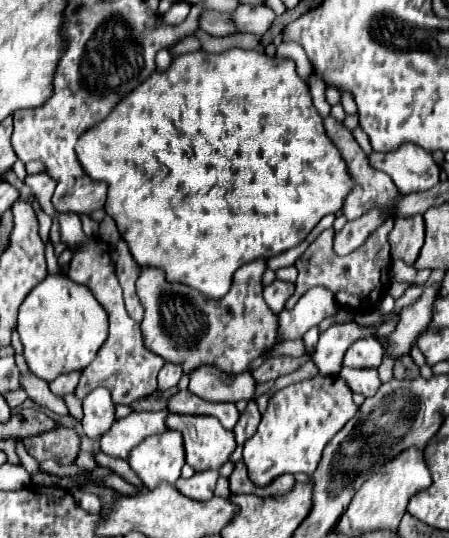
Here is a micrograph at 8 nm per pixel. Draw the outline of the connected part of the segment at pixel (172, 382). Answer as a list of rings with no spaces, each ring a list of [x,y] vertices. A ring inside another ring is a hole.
[[[166,363],[158,373],[158,391],[166,391],[170,387],[176,387],[182,377],[182,369],[176,363]]]

